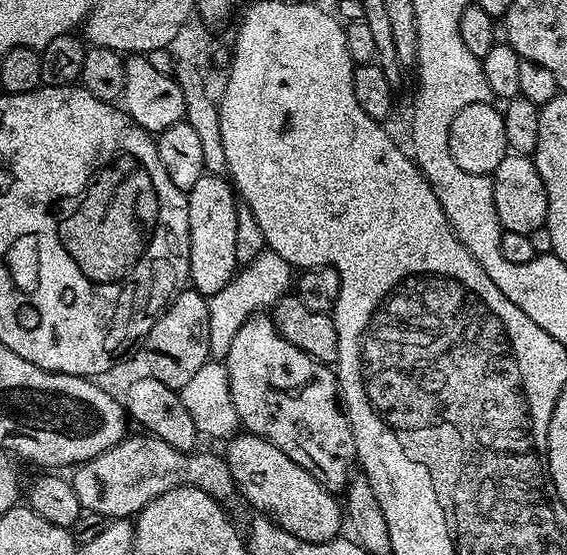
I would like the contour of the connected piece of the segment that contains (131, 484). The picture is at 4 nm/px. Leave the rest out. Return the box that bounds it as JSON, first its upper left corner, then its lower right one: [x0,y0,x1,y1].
[71,434,237,518]

